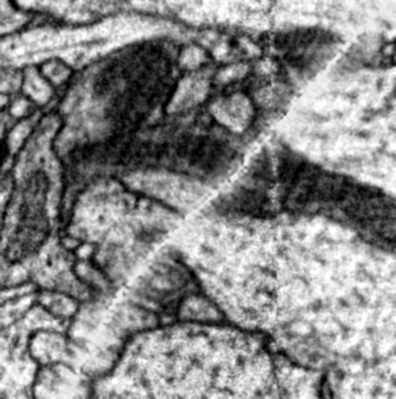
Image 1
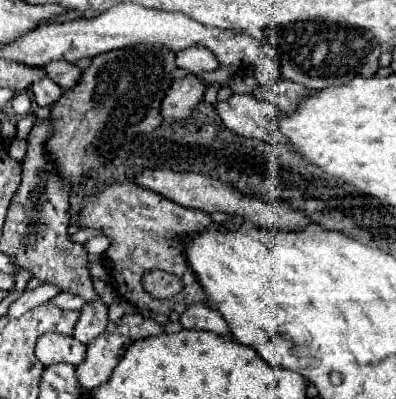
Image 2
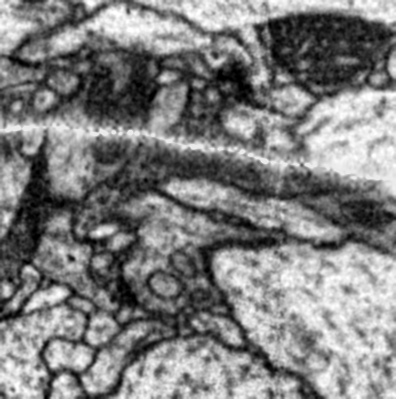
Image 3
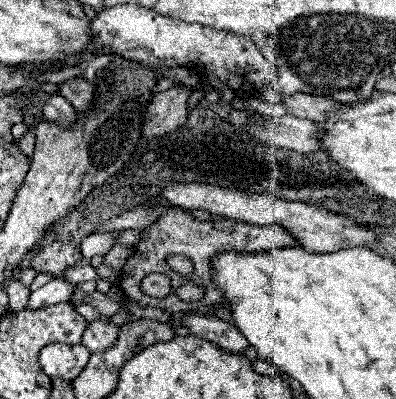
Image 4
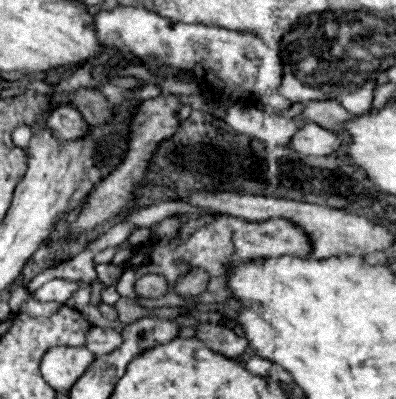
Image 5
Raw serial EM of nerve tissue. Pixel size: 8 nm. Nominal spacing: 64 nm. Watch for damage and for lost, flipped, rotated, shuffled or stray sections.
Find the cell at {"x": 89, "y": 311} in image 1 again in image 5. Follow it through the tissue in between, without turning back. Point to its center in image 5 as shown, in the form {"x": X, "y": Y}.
{"x": 101, "y": 342}

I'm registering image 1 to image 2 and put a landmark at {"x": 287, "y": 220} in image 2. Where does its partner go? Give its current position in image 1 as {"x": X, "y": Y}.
{"x": 290, "y": 216}

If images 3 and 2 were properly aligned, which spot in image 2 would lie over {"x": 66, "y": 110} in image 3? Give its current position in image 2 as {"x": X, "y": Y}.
{"x": 72, "y": 109}

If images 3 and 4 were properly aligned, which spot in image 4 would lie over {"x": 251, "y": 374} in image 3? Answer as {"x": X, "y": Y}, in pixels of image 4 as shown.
{"x": 245, "y": 373}

